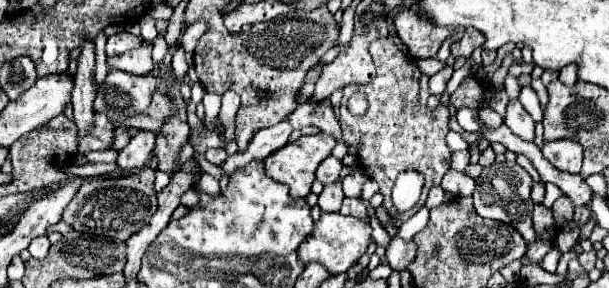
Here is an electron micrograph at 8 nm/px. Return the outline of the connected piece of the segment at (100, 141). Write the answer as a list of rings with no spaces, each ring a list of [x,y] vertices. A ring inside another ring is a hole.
[[[103,113],[93,115],[93,133],[87,133],[85,137],[77,137],[79,153],[85,155],[89,151],[105,151],[113,143],[113,127],[111,121]]]

